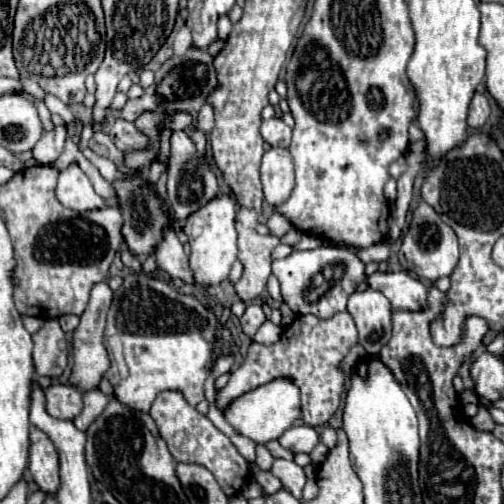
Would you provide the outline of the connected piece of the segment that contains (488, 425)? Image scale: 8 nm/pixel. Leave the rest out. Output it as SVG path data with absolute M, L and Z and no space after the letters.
M478 403L478 415L472 417L470 423L480 431L492 431L494 429L494 419L488 415L488 409L482 403Z

